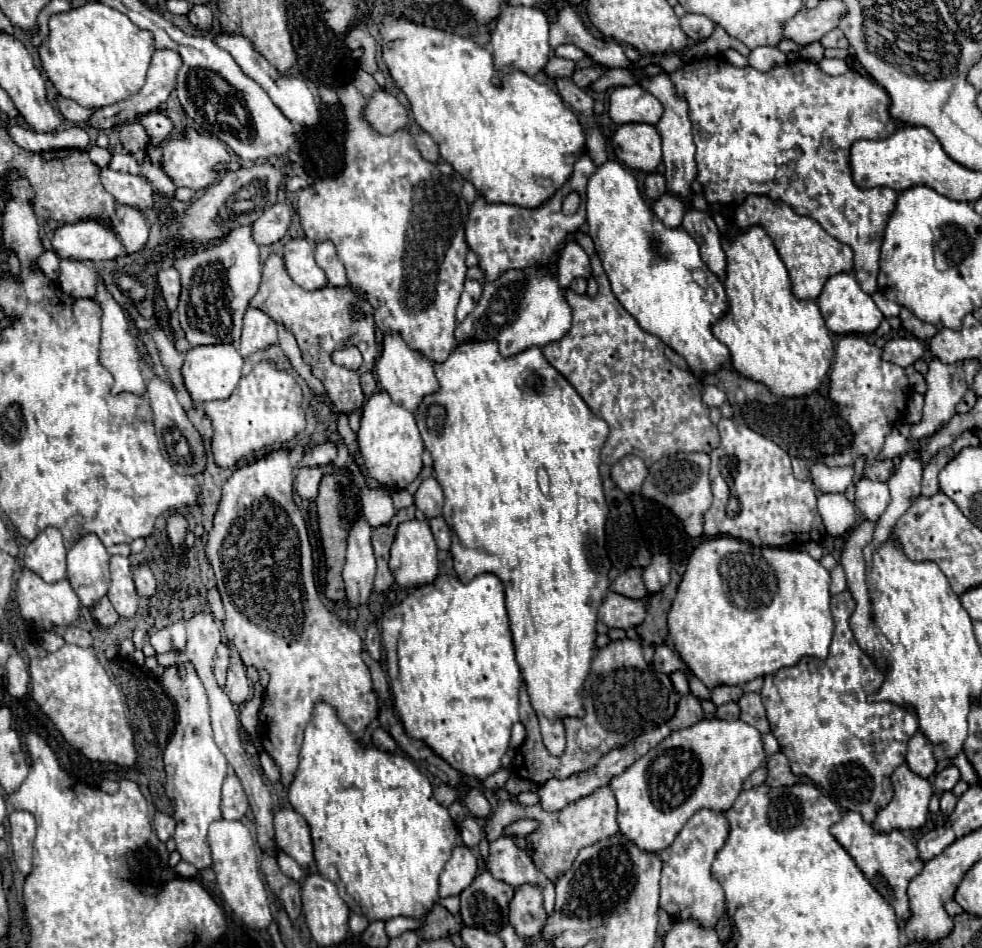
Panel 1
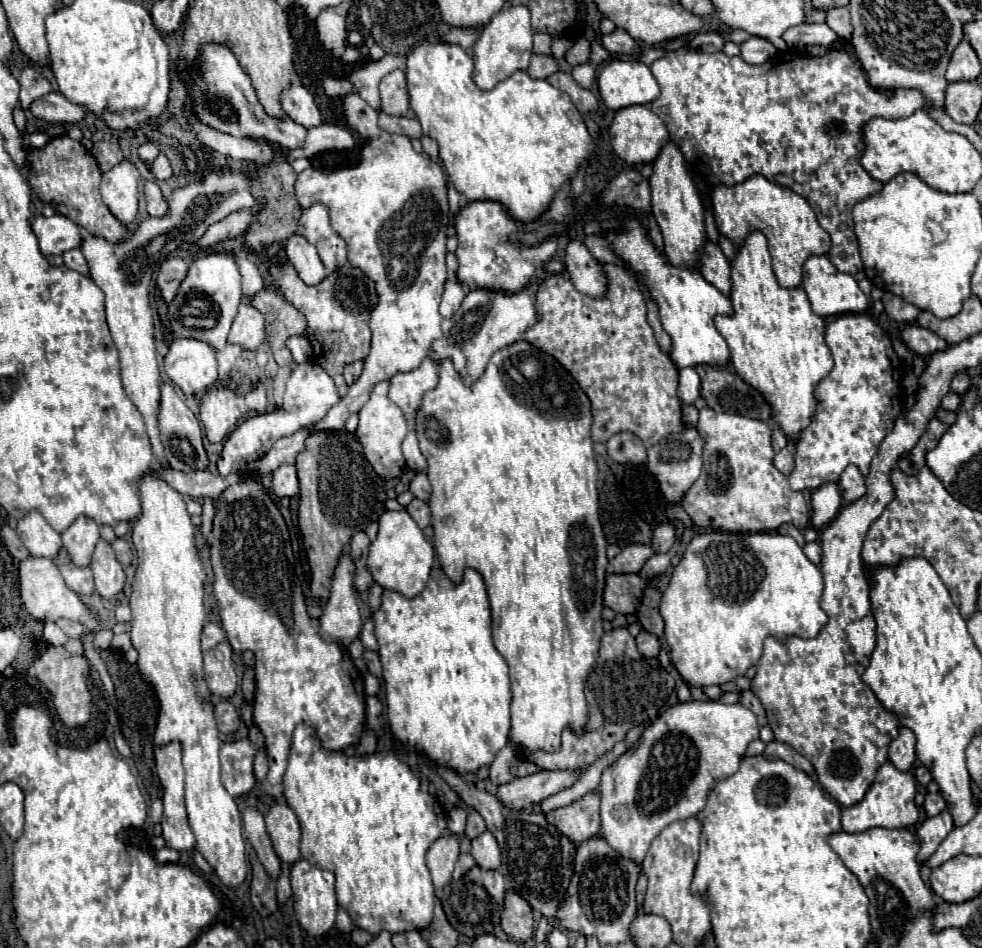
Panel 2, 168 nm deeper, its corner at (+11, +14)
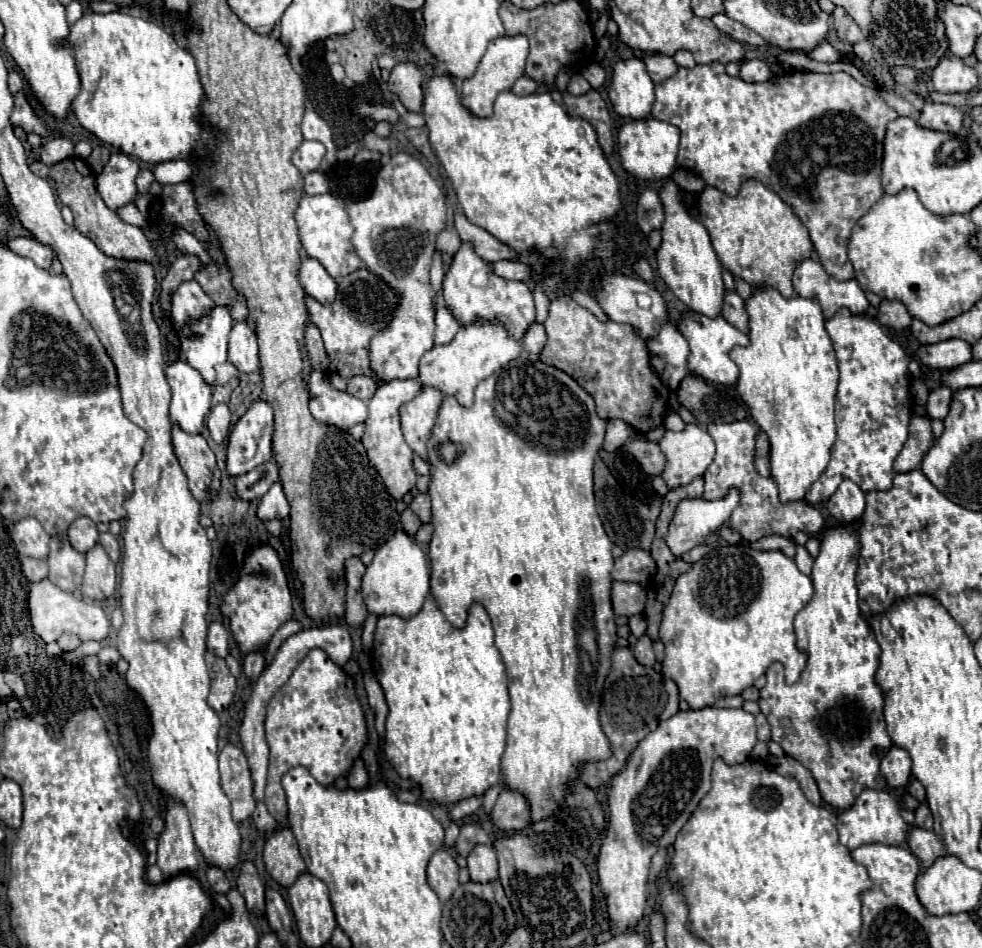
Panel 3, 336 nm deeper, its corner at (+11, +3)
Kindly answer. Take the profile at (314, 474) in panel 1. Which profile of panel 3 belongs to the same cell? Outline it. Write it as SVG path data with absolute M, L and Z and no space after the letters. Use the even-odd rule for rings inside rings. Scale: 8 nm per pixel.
M276 482L260 500L258 504L258 518L272 520L272 518L286 518L290 514L290 504L282 490L282 484Z

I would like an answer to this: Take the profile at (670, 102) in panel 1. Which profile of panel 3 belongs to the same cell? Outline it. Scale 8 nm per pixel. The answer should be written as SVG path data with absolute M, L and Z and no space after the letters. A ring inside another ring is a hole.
M668 180L660 192L660 202L664 206L662 224L662 246L658 248L658 274L668 284L668 288L694 312L704 316L718 316L722 310L724 284L720 276L720 262L710 244L706 228L688 214L682 202L682 190L674 180Z

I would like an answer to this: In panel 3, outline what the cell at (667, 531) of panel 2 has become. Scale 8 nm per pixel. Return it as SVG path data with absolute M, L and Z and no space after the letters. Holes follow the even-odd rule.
M730 490L726 498L716 502L706 502L702 498L682 500L666 534L666 544L672 554L682 556L704 542L714 530L724 526L732 510L738 506L738 500L736 490Z

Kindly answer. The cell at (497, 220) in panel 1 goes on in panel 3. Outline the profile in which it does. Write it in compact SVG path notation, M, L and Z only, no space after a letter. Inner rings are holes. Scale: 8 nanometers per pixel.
M462 242L460 250L454 254L454 260L450 264L450 270L444 276L442 284L442 296L452 314L462 322L468 324L468 320L474 320L476 316L488 316L488 320L496 320L496 324L504 324L512 336L522 338L528 324L534 320L534 300L532 292L524 282L514 282L500 278L492 264L482 260L474 252L472 242Z

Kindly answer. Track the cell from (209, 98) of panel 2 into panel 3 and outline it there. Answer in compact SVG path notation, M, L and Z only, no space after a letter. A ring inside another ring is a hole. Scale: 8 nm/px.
M304 140L300 144L300 148L294 152L292 162L302 174L308 174L308 172L314 172L320 166L324 152L326 152L324 144L314 142L314 140Z

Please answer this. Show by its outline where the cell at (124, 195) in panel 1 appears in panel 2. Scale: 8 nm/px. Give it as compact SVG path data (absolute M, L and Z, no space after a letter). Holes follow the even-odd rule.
M150 181L150 183L146 183L144 193L146 193L148 213L150 213L152 217L166 217L166 215L168 215L168 203L166 203L166 199L162 197L160 187Z

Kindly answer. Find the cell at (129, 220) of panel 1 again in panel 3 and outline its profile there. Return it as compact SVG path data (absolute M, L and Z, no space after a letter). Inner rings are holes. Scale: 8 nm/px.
M122 152L110 156L102 174L96 178L98 194L110 210L116 212L118 208L134 202L138 172L140 168L130 156Z

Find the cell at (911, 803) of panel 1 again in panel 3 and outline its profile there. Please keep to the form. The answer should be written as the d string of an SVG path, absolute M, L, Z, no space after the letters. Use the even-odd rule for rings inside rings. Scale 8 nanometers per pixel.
M866 788L858 798L856 804L838 816L838 834L840 844L848 850L854 850L862 844L904 844L908 838L908 824L904 822L898 806L898 798L886 790L870 790Z

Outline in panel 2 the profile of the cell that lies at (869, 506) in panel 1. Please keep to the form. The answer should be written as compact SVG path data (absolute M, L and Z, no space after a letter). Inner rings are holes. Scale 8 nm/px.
M848 465L844 469L844 473L840 475L838 479L838 489L842 489L842 499L852 503L852 501L858 501L864 493L866 493L866 487L864 487L864 477L862 473L858 471L856 465Z

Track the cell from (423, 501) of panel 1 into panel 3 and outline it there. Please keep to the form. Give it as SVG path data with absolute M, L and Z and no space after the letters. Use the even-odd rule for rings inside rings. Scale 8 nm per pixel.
M418 494L418 496L412 500L410 508L418 514L418 518L420 518L424 524L430 522L430 496L428 496L428 494Z

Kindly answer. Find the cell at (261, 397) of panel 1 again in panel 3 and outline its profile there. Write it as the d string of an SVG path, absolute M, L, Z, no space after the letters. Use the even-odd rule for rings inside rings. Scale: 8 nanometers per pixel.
M216 404L210 410L210 416L206 420L206 426L210 430L210 436L216 444L222 444L222 440L228 436L230 430L230 420L232 420L232 412L228 410L228 406L224 404Z

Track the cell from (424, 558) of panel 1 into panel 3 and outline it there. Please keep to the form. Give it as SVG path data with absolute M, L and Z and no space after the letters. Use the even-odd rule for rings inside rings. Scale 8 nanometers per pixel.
M404 530L394 532L392 538L376 550L374 560L366 568L366 574L362 578L362 596L368 606L368 612L376 616L396 614L400 618L412 618L416 612L420 612L428 592L430 572L424 552Z

